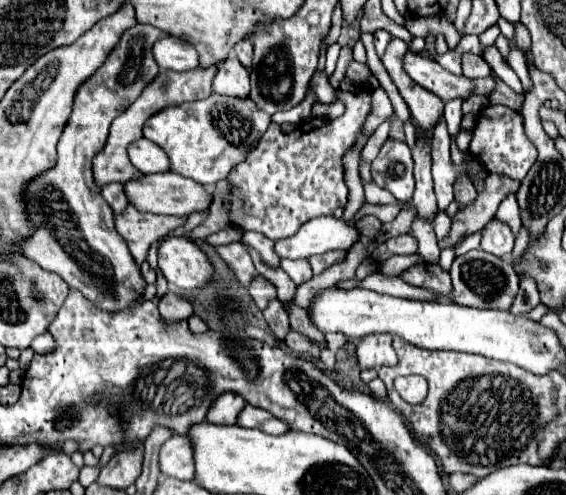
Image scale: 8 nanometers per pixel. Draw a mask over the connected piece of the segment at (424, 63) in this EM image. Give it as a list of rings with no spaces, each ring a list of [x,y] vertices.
[[[408,52],[404,56],[404,68],[416,84],[434,92],[444,102],[448,102],[452,98],[466,100],[474,94],[474,84],[470,78],[450,74],[448,70],[444,70],[440,64],[436,64],[430,58],[416,56],[416,54]]]

